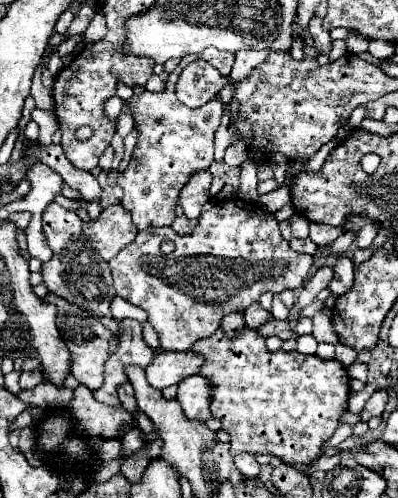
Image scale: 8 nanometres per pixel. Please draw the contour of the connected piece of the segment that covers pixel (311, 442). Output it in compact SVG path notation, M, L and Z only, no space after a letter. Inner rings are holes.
M247 328L245 334L235 340L225 338L223 330L217 330L211 338L201 338L199 342L195 342L191 352L197 352L205 358L199 374L211 382L209 408L213 412L213 418L221 420L223 430L231 434L231 456L237 456L241 452L249 452L253 456L271 452L299 470L321 456L321 444L331 438L331 434L339 426L339 416L347 410L349 376L341 362L321 360L317 356L307 356L301 352L269 352L265 346L265 338L251 328Z

